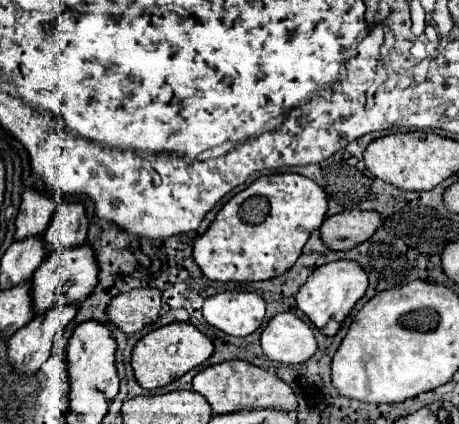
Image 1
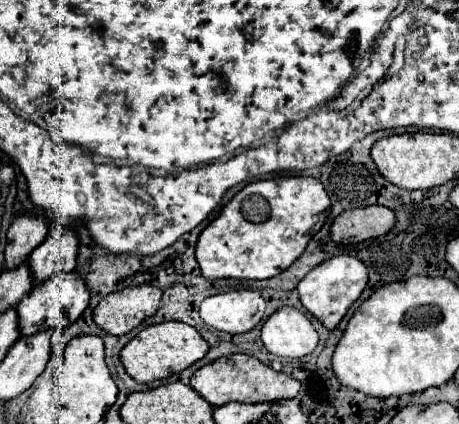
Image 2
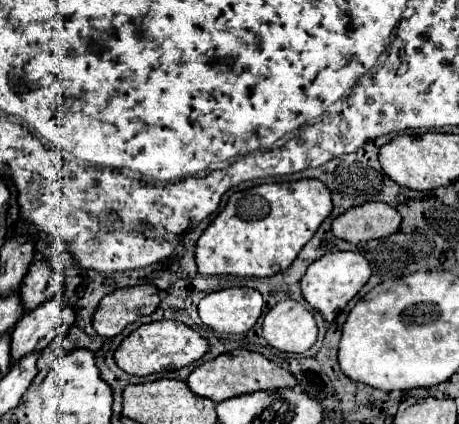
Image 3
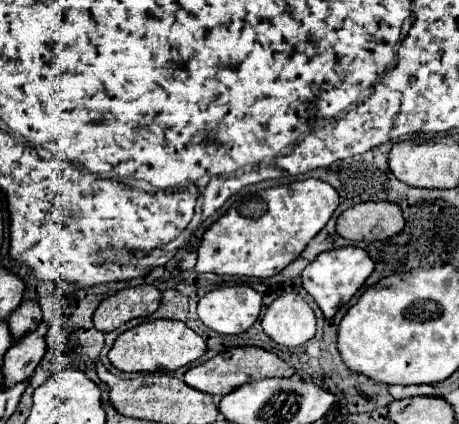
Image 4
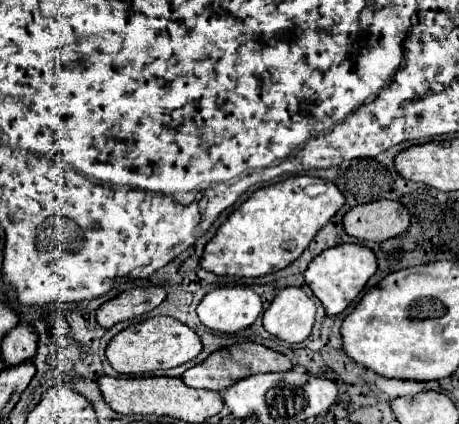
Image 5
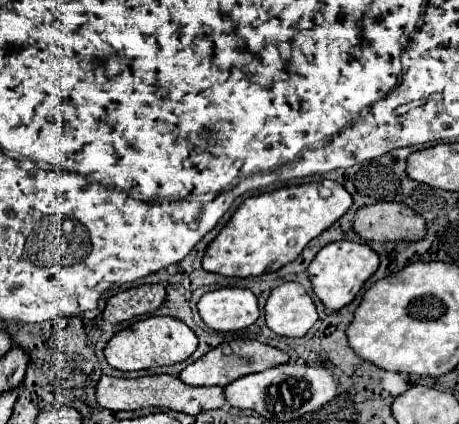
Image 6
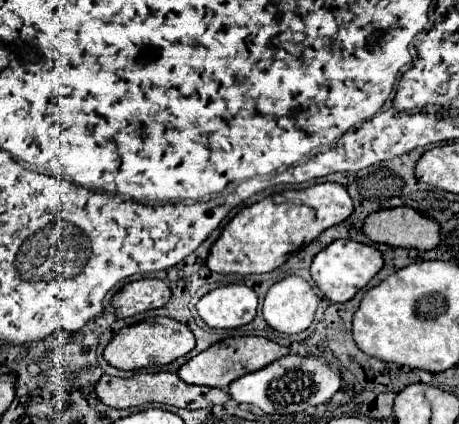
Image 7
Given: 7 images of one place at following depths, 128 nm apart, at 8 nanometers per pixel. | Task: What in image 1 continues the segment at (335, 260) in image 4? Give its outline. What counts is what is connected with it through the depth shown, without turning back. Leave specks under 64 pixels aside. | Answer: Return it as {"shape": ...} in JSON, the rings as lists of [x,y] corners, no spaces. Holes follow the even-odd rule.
{"shape":[[[352,260],[328,262],[308,276],[306,284],[296,294],[296,304],[318,330],[322,330],[326,336],[334,336],[340,330],[344,318],[354,308],[354,304],[364,296],[366,288],[368,288],[368,276],[360,268],[360,264]]]}

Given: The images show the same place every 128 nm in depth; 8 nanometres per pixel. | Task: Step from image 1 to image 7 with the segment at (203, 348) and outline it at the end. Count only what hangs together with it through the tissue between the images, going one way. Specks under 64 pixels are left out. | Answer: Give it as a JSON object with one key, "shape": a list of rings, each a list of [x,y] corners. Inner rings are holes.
{"shape":[[[156,316],[152,322],[138,322],[132,326],[122,328],[114,340],[106,346],[104,358],[108,364],[112,364],[118,370],[136,370],[136,368],[148,368],[148,366],[164,366],[174,362],[180,356],[186,356],[194,348],[194,334],[190,328],[182,322],[176,322],[172,318]]]}

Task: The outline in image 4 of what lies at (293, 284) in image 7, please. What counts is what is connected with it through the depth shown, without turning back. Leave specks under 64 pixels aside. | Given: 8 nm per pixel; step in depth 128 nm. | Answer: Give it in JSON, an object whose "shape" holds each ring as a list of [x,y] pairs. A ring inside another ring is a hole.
{"shape":[[[282,294],[266,308],[262,328],[276,344],[296,348],[314,338],[316,316],[300,294]]]}

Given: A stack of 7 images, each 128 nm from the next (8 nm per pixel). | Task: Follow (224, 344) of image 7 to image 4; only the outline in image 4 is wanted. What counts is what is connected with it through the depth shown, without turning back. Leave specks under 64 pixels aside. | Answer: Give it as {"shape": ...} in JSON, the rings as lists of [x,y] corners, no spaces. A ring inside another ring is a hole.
{"shape":[[[240,346],[240,348],[230,348],[214,358],[210,358],[204,364],[198,364],[194,368],[190,368],[184,374],[184,382],[200,392],[212,394],[212,396],[226,396],[228,392],[232,392],[234,388],[252,382],[252,380],[260,380],[260,378],[284,378],[284,376],[292,376],[294,368],[288,366],[282,358],[278,358],[272,352],[266,352],[262,348],[256,346]]]}

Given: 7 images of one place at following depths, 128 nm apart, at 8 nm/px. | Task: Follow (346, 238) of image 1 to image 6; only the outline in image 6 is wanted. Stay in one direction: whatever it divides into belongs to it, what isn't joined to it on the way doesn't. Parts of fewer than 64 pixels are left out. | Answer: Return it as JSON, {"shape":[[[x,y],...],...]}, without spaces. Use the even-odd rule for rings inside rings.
{"shape":[[[380,202],[364,206],[354,216],[354,232],[362,240],[398,242],[398,240],[420,240],[426,236],[426,222],[406,204]]]}

